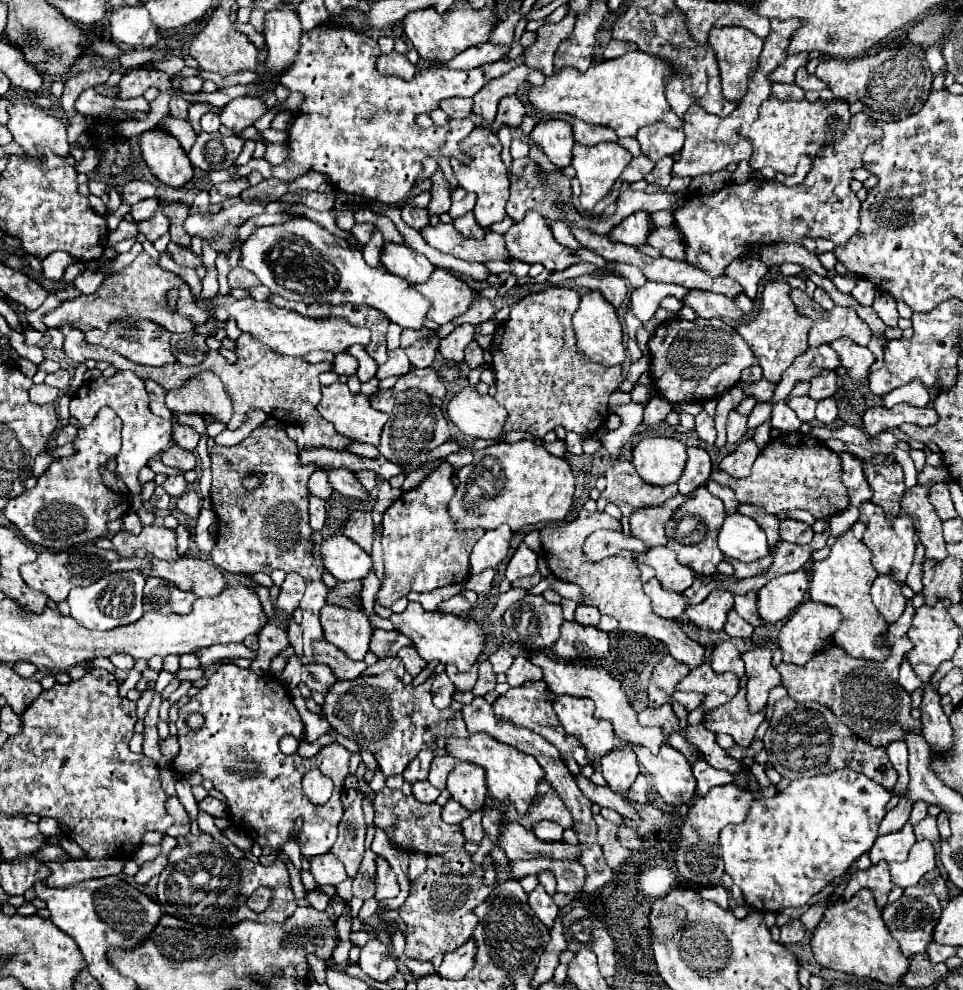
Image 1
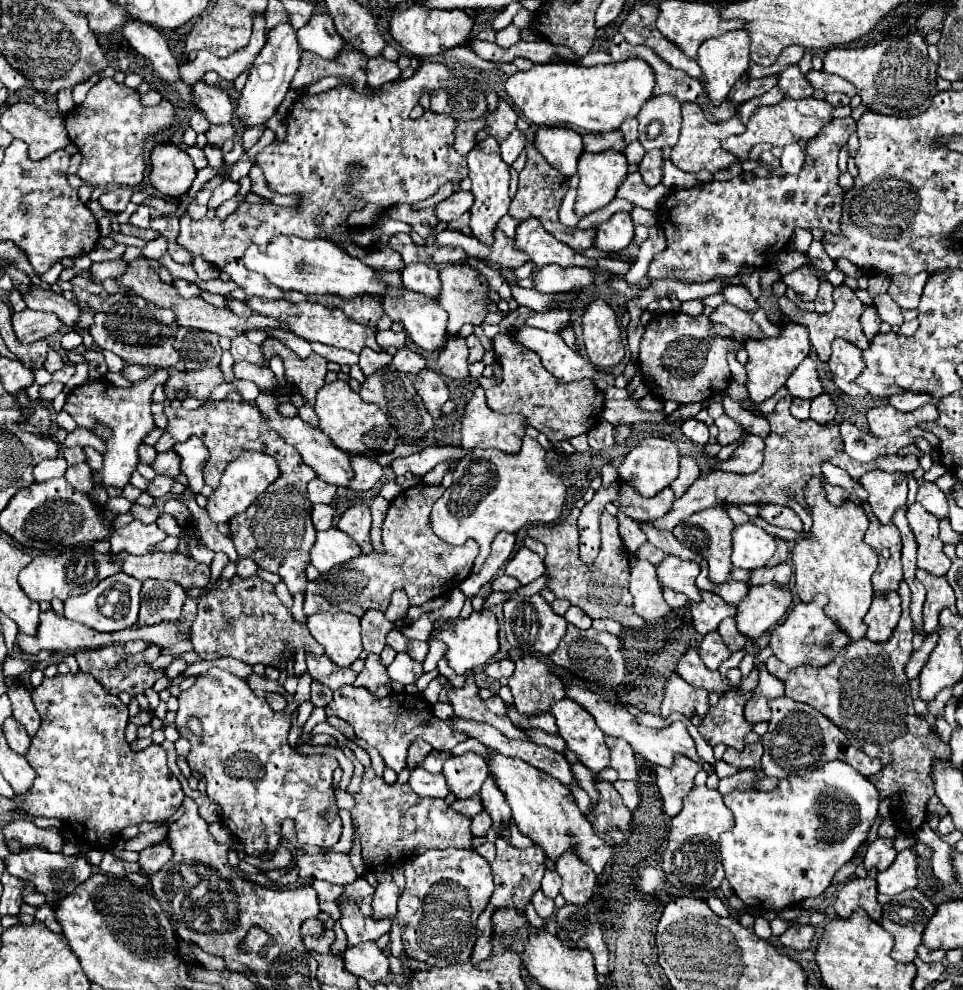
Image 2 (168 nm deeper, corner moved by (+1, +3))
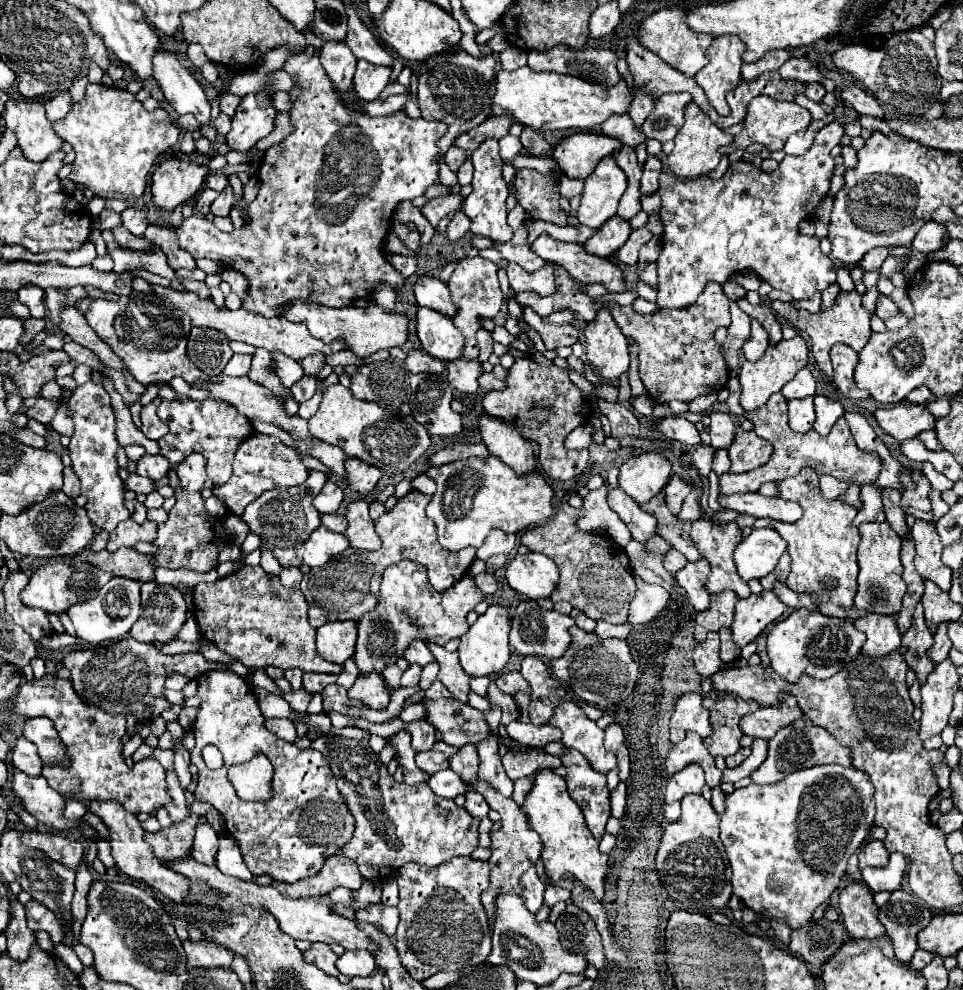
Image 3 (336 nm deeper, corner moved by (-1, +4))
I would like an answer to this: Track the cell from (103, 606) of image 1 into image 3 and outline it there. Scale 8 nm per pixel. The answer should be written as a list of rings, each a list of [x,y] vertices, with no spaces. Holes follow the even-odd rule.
[[[114,576],[108,584],[104,584],[96,598],[90,598],[82,604],[74,604],[74,608],[70,608],[70,612],[66,612],[76,628],[76,636],[92,642],[92,644],[100,644],[104,640],[120,640],[124,636],[128,636],[130,628],[134,626],[134,622],[138,620],[138,610],[140,610],[140,582],[136,580],[126,580],[126,578],[118,578]]]

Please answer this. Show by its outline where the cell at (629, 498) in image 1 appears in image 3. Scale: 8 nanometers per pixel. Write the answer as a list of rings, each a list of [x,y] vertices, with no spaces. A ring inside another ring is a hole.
[[[662,492],[658,496],[654,496],[654,500],[640,504],[640,508],[652,516],[656,516],[658,520],[658,532],[664,540],[668,540],[668,544],[672,548],[676,548],[678,552],[682,552],[688,560],[698,560],[700,554],[694,548],[694,544],[690,542],[690,538],[686,536],[686,520],[680,520],[678,516],[674,516],[668,508],[666,508],[666,498],[662,496]]]

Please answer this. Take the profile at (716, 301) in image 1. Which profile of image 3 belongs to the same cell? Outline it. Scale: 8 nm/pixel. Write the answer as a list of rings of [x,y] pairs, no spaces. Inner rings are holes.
[[[752,320],[752,334],[750,338],[744,342],[742,350],[744,350],[744,356],[752,362],[760,360],[764,356],[764,350],[770,346],[770,338],[766,336],[766,330],[756,322]]]

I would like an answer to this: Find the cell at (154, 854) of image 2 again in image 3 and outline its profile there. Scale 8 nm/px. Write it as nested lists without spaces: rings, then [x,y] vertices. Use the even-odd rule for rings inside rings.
[[[190,814],[190,818],[186,818],[180,824],[172,824],[170,828],[158,830],[154,834],[146,834],[146,842],[154,848],[154,856],[162,862],[162,860],[176,860],[182,858],[192,844],[194,838],[194,828],[198,824],[198,816]]]

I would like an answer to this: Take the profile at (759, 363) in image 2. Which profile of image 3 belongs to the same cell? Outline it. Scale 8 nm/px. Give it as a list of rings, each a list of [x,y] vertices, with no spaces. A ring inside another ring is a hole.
[[[798,334],[792,340],[780,340],[774,346],[766,348],[766,354],[760,358],[760,362],[742,362],[740,368],[740,384],[742,384],[742,406],[744,410],[756,410],[758,406],[766,404],[766,400],[774,394],[780,392],[786,382],[790,382],[800,368],[804,368],[808,362],[808,344],[806,340]]]

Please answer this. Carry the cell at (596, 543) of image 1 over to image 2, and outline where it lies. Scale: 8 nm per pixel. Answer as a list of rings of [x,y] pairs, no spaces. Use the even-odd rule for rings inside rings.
[[[644,543],[644,545],[638,549],[638,559],[646,559],[646,561],[650,561],[654,567],[656,567],[658,563],[662,563],[664,557],[668,557],[668,555],[666,555],[662,549],[658,549],[658,547],[650,545],[650,543]]]

